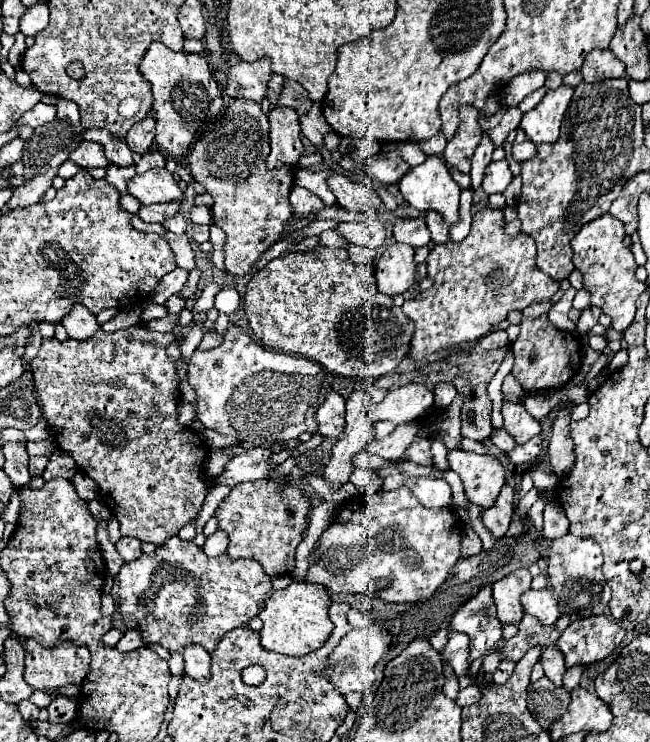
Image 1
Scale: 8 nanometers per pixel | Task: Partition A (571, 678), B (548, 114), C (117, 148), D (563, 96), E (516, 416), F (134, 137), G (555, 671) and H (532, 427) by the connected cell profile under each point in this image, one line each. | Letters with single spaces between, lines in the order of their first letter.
A
B D
C
E H
F
G

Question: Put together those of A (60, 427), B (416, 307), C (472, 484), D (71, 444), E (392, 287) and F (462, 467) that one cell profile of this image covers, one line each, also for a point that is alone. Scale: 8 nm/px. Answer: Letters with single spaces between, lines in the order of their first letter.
A D
B
C F
E

